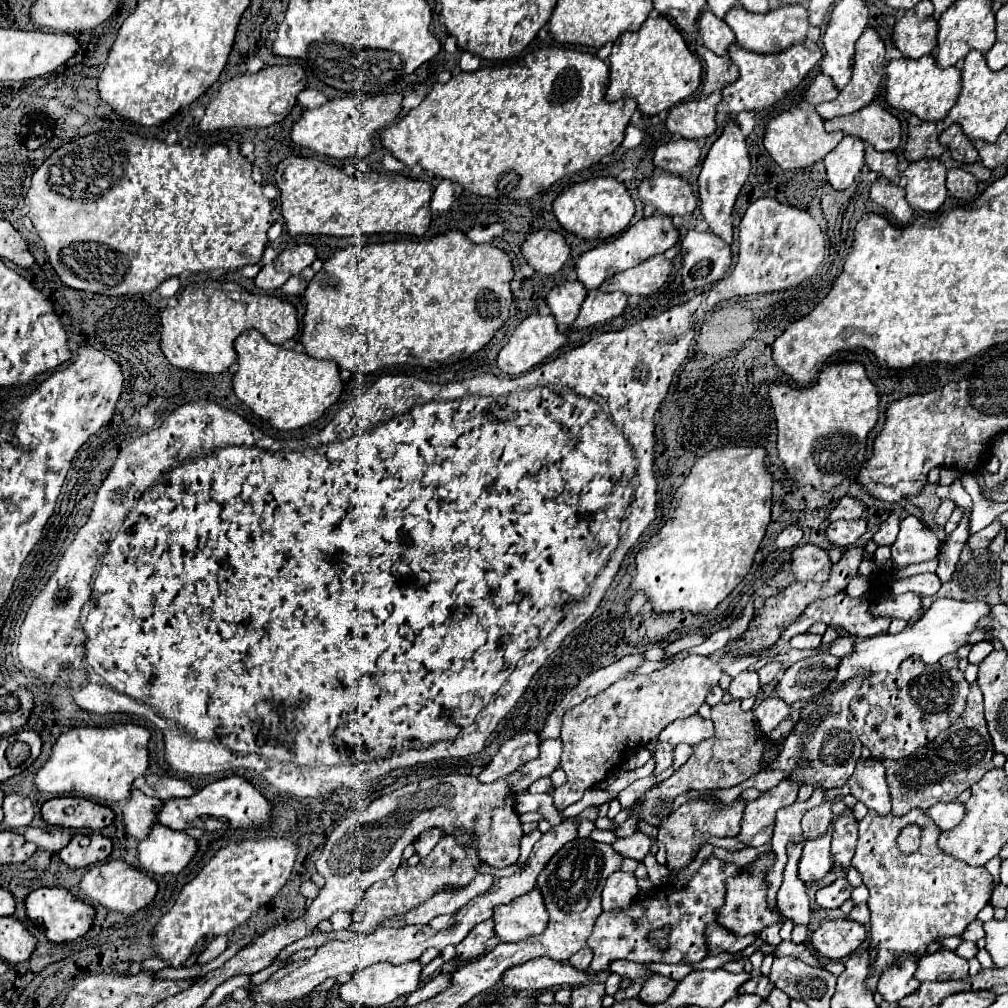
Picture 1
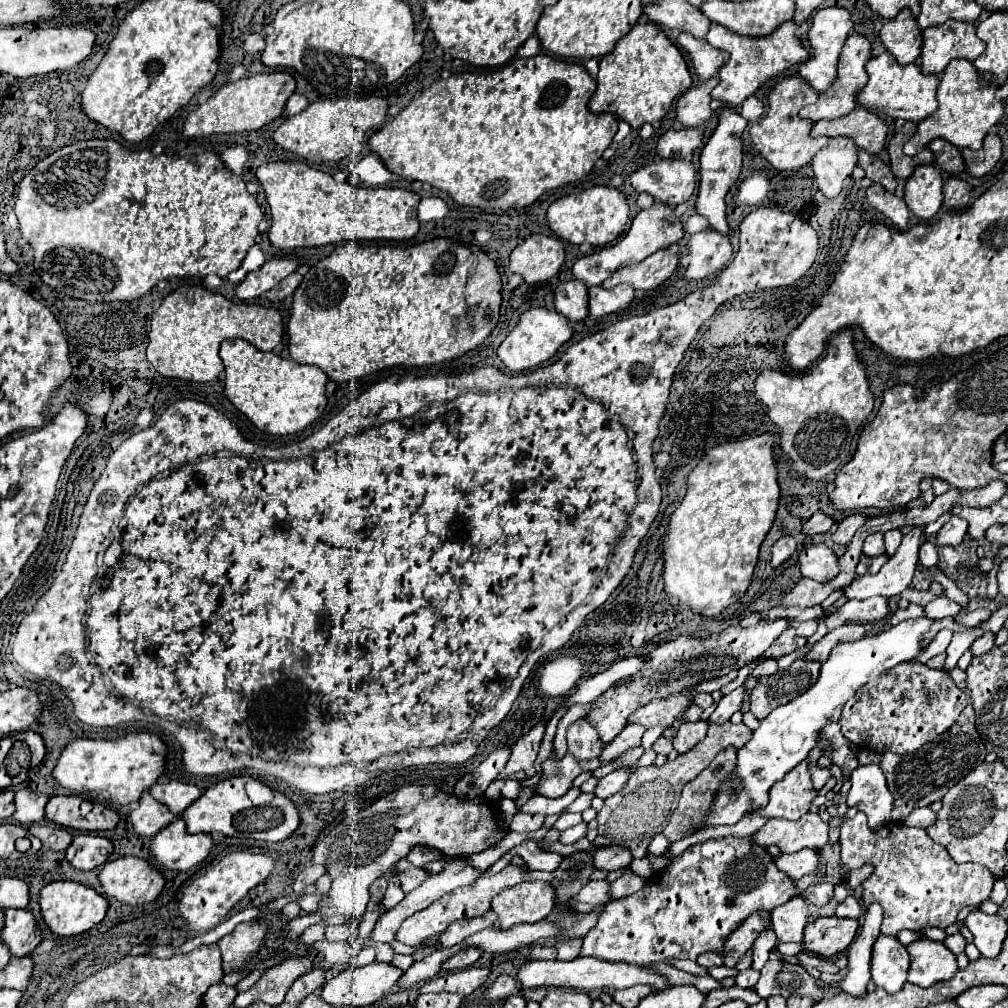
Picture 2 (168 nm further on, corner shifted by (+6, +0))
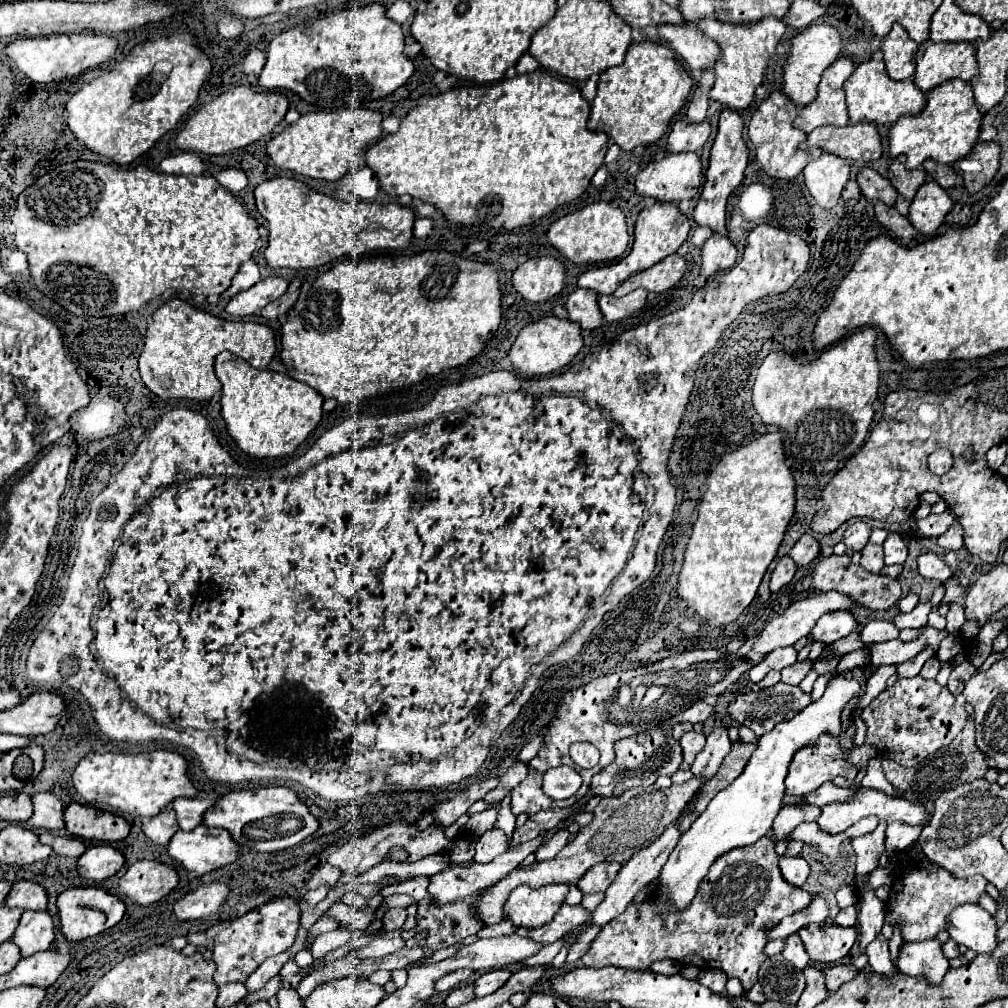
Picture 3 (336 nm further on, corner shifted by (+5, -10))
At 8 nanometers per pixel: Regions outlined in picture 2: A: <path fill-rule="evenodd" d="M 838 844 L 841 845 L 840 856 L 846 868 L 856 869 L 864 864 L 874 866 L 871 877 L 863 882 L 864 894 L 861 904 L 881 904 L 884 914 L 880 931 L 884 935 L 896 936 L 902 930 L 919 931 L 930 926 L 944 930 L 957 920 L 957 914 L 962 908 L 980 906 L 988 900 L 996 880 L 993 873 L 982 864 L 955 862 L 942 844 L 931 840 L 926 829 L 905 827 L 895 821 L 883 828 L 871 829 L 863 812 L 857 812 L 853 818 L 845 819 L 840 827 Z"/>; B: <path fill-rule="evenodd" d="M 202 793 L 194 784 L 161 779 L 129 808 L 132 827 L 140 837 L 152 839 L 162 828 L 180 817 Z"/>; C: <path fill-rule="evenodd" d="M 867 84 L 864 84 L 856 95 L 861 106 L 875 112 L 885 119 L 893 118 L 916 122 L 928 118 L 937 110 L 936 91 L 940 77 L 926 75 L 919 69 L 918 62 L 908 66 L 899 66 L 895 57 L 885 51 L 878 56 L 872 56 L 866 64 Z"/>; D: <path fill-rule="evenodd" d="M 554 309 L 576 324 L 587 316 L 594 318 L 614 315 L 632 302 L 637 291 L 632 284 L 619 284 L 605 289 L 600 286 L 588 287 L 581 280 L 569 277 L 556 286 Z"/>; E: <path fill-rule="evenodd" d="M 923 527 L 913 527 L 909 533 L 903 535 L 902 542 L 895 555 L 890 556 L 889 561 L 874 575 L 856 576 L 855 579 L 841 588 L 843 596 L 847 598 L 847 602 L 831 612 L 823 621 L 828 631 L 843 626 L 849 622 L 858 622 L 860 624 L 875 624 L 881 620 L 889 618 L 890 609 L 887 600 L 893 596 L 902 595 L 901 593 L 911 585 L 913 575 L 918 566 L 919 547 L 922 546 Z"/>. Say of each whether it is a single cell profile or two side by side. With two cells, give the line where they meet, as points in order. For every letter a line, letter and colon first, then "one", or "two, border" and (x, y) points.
A: one
B: two, border (148, 792), (162, 803), (176, 816)
C: one
D: two, border (589, 287), (587, 290), (587, 310), (589, 315)
E: two, border (887, 599), (884, 596), (874, 595), (867, 599), (848, 600)

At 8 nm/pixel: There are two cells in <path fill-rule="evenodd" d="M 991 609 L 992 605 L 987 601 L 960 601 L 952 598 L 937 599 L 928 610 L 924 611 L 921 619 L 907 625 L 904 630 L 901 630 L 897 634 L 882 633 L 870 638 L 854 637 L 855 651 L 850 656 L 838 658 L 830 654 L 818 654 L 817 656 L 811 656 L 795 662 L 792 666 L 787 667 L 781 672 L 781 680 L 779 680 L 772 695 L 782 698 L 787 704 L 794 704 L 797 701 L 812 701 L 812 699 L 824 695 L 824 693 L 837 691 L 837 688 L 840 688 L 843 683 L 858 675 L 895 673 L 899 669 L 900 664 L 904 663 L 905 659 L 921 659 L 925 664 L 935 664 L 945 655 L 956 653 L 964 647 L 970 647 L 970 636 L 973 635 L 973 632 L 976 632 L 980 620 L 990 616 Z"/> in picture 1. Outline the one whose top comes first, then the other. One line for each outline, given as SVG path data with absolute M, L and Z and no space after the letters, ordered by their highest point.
M941 598L935 600L933 605L924 611L923 617L907 625L904 630L897 634L882 633L870 638L854 637L854 650L850 656L844 656L838 664L837 676L834 677L829 687L826 687L824 693L831 693L837 691L843 683L862 674L875 674L875 673L895 673L899 669L900 664L904 663L905 659L921 659L925 664L935 664L943 658L943 656L956 653L964 647L970 647L970 636L976 632L979 627L980 620L990 616L992 605L987 601L970 600L960 601L952 598Z
M818 654L799 660L781 672L781 680L772 692L787 702L812 701L824 695L824 690L837 676L842 658L830 654Z

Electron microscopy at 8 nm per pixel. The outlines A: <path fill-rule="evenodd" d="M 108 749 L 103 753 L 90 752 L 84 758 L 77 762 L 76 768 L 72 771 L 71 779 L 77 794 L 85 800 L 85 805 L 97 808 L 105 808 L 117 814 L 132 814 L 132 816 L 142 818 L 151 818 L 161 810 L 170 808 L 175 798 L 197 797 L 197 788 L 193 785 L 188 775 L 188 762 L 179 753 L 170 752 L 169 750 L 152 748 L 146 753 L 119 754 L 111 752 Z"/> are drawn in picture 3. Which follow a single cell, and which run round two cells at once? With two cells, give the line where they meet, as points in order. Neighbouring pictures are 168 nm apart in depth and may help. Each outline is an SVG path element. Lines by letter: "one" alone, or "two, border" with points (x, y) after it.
A: one

